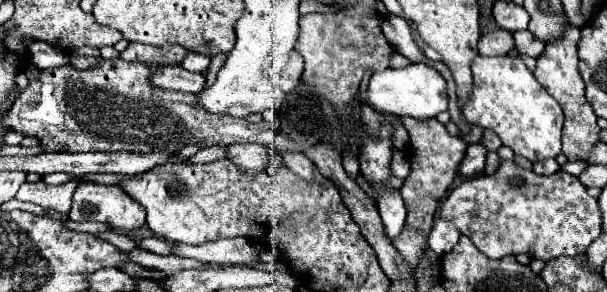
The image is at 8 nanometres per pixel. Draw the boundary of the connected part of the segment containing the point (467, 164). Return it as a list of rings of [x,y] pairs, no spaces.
[[[469,144],[467,154],[459,166],[459,172],[463,176],[479,176],[483,174],[485,168],[485,158],[487,158],[487,148],[483,144]]]

